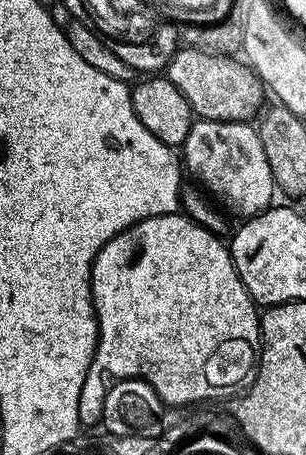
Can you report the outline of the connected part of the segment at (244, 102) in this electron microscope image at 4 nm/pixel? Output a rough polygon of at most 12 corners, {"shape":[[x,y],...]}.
{"shape":[[182,46],[165,77],[198,118],[246,122],[265,87],[232,56]]}

